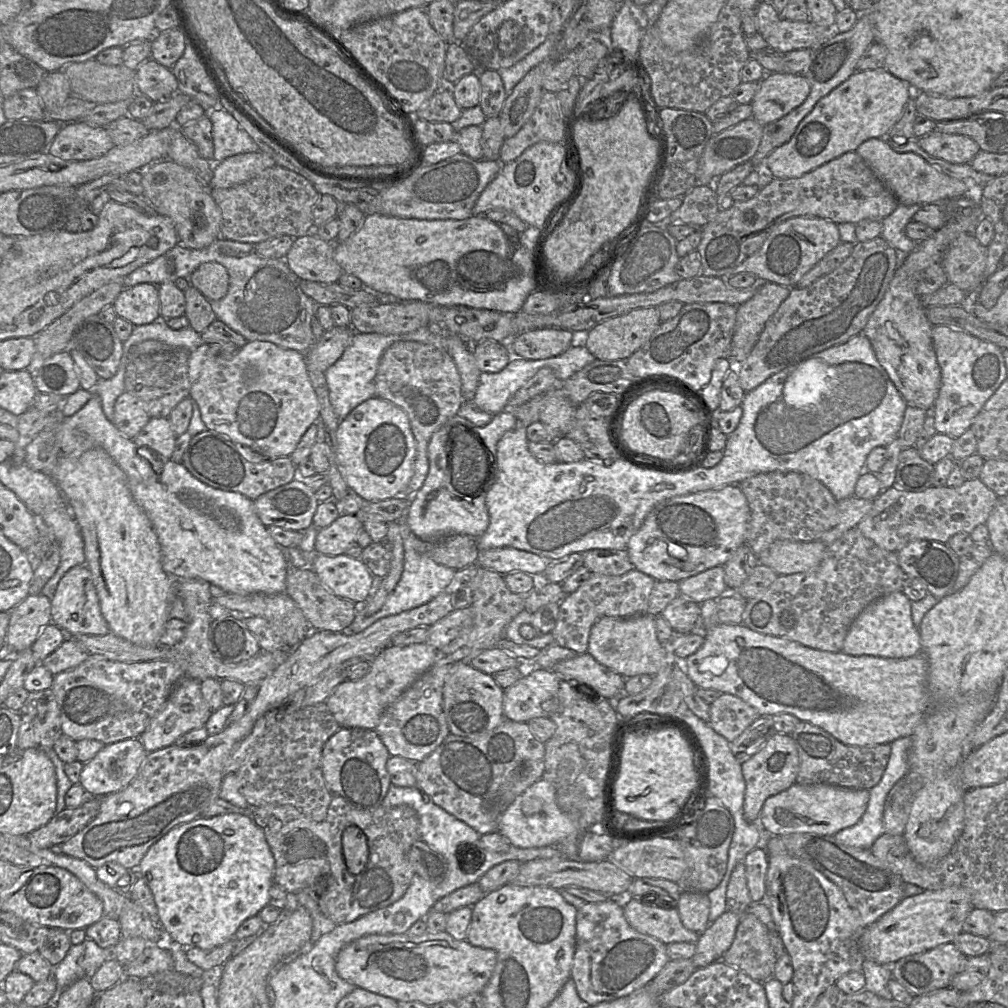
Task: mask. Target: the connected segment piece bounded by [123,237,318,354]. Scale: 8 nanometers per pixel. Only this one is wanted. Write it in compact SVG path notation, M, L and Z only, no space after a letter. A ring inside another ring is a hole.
M219 237L209 246L202 249L191 249L182 246L181 244L177 244L165 254L125 276L123 278L123 286L124 288L128 288L140 283L152 283L159 286L168 281L174 282L178 278L184 278L190 282L191 274L199 265L205 262L220 263L226 268L229 275L229 288L227 294L220 300L208 300L217 319L241 334L247 341L269 341L280 347L293 349L304 354L315 343L311 321L315 316L318 304L302 291L300 287L301 279L289 268L285 259L264 258L254 251L254 245L250 243ZM224 247L230 247L234 249L234 251L241 251L247 255L243 257L225 256L222 253ZM169 258L172 258L175 262L175 271L172 273L167 270L167 261Z

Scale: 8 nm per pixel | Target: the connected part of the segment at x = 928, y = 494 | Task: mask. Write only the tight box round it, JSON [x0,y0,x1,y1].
[858,478,1000,552]

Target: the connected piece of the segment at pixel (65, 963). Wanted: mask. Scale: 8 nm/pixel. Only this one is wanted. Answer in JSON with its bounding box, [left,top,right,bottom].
[53,938,115,993]

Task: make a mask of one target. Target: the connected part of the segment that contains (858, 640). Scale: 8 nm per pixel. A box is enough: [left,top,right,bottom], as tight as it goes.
[842,591,921,659]

